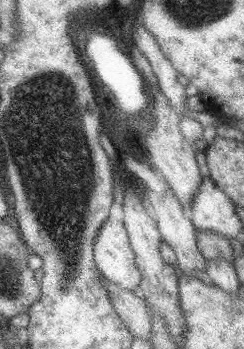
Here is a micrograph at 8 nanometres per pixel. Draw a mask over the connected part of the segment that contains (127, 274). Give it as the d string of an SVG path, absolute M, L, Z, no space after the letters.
M108 218L99 228L92 248L97 269L103 277L121 289L141 293L141 274L122 221Z

